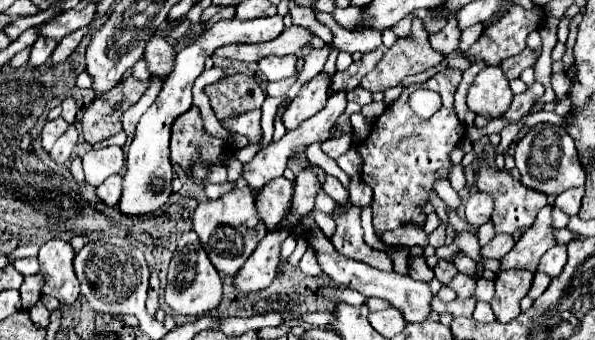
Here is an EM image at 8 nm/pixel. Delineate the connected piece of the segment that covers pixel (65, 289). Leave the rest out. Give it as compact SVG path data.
M50 240L46 242L40 252L40 274L44 276L46 284L42 294L54 296L60 304L68 306L80 296L80 282L74 272L74 250L64 240Z

